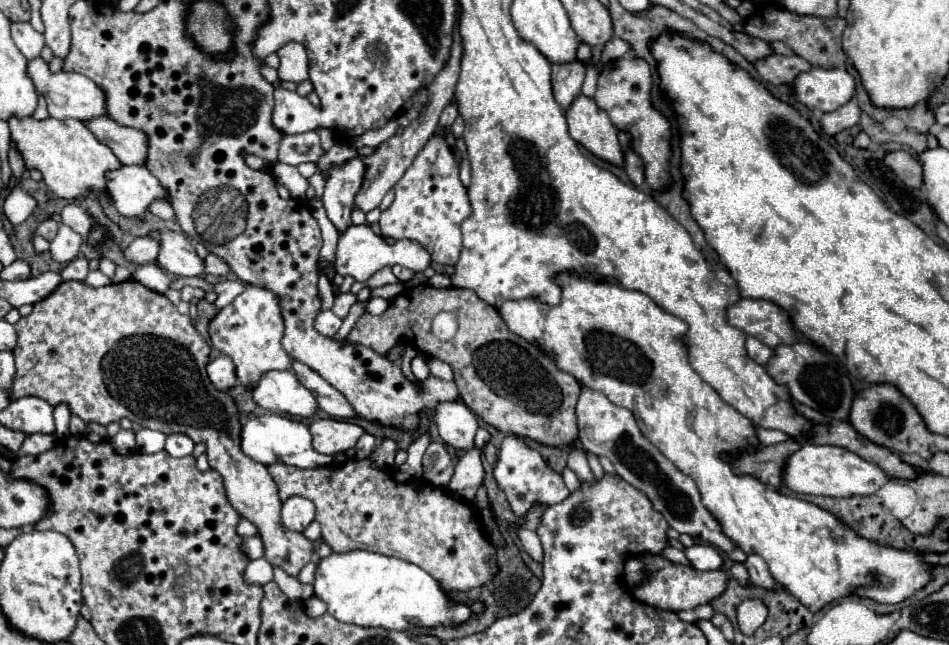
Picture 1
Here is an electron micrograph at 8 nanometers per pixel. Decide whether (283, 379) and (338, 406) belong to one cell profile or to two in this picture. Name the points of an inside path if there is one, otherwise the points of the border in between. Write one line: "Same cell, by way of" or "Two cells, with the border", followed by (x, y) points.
Two cells, with the border (292, 371), (295, 373), (295, 376), (299, 379), (299, 382), (301, 382), (301, 384), (303, 384), (305, 388), (308, 388), (315, 395), (320, 410)

